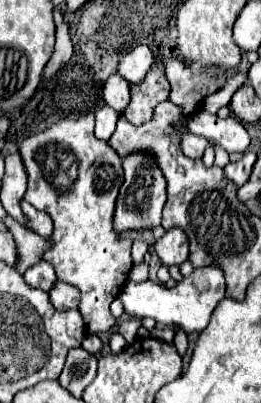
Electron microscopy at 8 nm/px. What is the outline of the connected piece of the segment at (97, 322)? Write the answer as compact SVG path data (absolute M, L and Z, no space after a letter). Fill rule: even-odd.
M84 115L76 121L60 119L46 131L26 137L20 143L18 151L22 155L22 163L28 175L28 191L24 199L36 209L48 213L54 223L50 247L44 251L42 259L56 269L56 277L60 281L78 287L78 311L84 317L86 331L92 335L110 331L116 323L114 315L110 313L110 303L120 295L120 289L124 287L132 269L132 241L120 241L120 233L116 233L112 227L116 197L124 181L120 155L108 143L94 137L94 115ZM48 145L60 145L64 149L70 149L78 159L80 175L66 193L58 193L54 187L50 187L34 159L34 155Z

